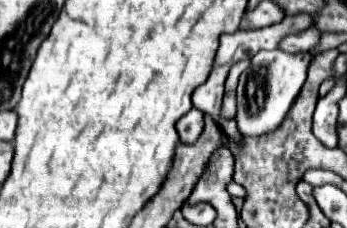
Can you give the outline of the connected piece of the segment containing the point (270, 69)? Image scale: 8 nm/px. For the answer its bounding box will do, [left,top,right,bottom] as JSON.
[237,50,311,136]

